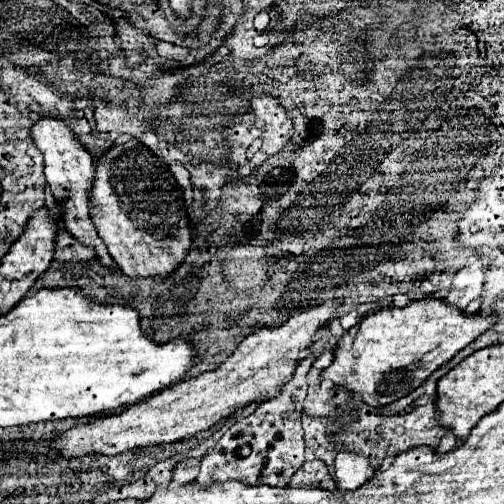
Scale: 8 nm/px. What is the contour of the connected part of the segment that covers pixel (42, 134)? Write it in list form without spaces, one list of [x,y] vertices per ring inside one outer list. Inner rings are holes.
[[[40,118],[30,128],[30,138],[34,140],[36,148],[44,156],[46,180],[52,188],[52,194],[58,202],[62,202],[64,228],[68,232],[72,232],[72,236],[76,236],[82,244],[92,246],[98,252],[98,260],[102,264],[116,266],[114,260],[110,258],[106,246],[100,242],[100,238],[96,234],[96,228],[94,228],[94,224],[90,220],[90,214],[88,214],[88,194],[90,194],[90,186],[92,186],[92,180],[94,180],[94,162],[92,162],[92,156],[86,154],[84,144],[78,140],[78,136],[72,132],[72,128],[64,120],[58,120],[58,118]]]

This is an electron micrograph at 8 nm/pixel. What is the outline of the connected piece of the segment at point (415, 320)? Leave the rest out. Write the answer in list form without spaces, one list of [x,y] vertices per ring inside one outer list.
[[[432,294],[410,300],[404,308],[384,306],[360,320],[356,336],[352,326],[340,338],[334,362],[322,372],[322,378],[360,392],[368,406],[384,406],[416,390],[434,370],[452,360],[464,346],[494,326],[496,320],[498,314],[466,314]]]

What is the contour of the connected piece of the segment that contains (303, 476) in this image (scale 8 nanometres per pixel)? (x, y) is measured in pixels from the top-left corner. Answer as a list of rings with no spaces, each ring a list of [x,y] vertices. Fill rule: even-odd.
[[[310,460],[310,462],[304,462],[300,466],[300,470],[296,470],[296,474],[292,476],[290,480],[290,486],[292,488],[298,488],[298,486],[322,486],[326,490],[334,490],[336,484],[326,468],[326,464],[322,460]]]

